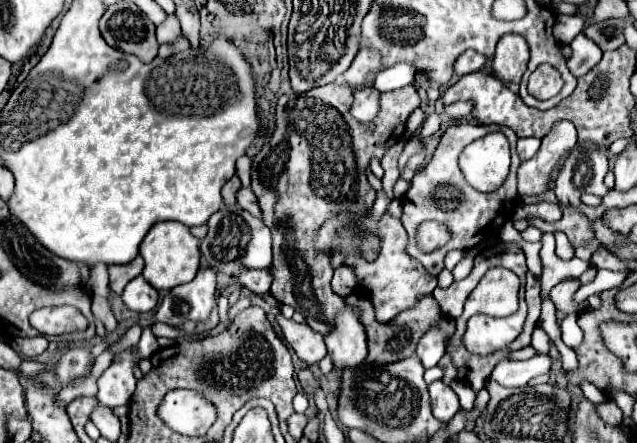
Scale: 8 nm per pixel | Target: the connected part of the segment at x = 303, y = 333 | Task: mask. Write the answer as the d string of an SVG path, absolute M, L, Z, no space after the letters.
M282 314L276 316L276 322L284 334L284 340L308 366L318 364L326 356L324 336L314 332L308 324L296 324L294 320L286 320Z

